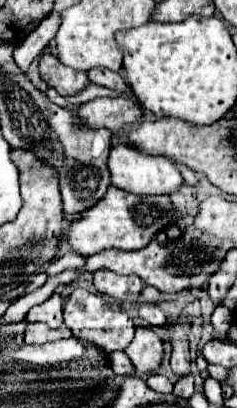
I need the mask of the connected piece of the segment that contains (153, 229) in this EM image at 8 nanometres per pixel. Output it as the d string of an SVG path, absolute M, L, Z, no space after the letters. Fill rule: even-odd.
M111 185L107 189L103 201L99 201L99 205L87 209L87 213L83 213L83 217L79 217L75 223L67 225L69 237L65 241L71 245L71 249L79 251L85 257L105 251L105 249L139 251L147 245L147 241L153 241L161 229L175 225L177 219L179 219L177 209L173 207L169 195L145 197L145 195L127 193L127 191Z

